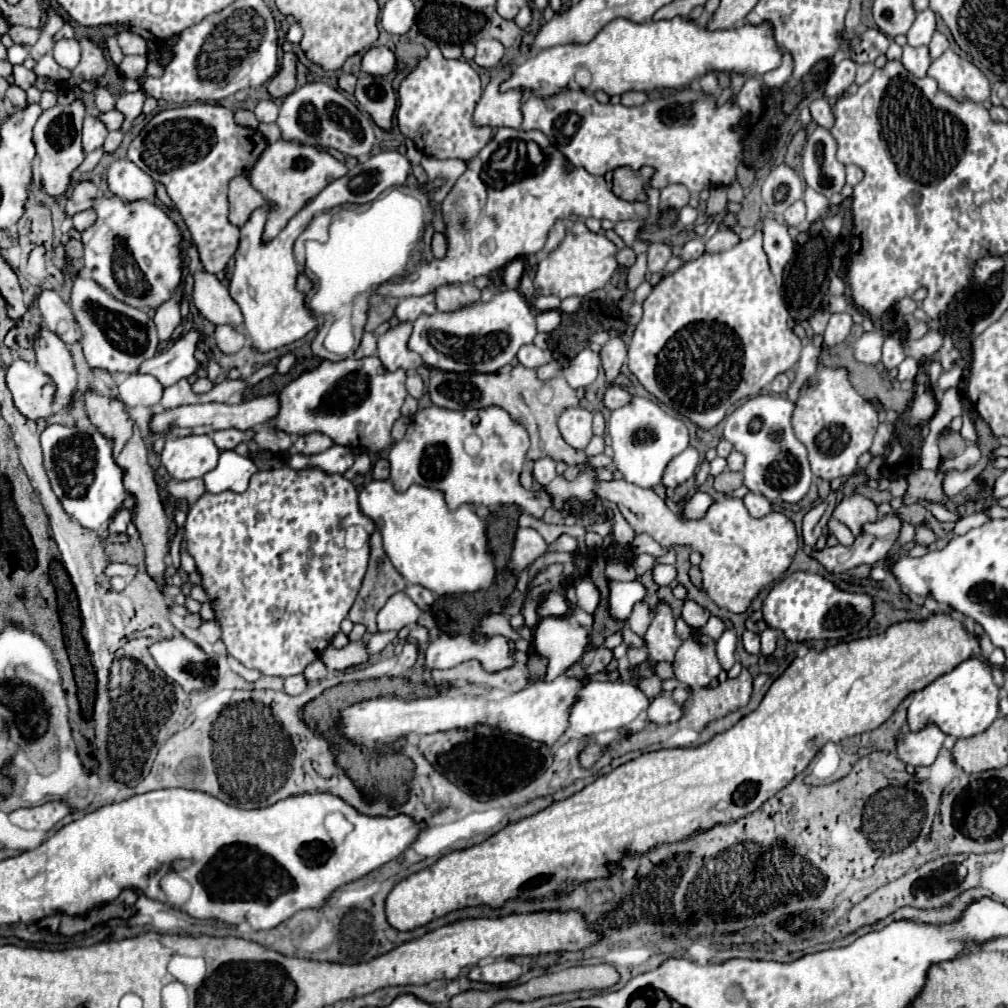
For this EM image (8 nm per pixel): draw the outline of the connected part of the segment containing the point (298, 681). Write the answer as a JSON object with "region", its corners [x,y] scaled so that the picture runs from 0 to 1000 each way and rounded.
{"region":[[[287,671],[287,673],[283,673],[283,687],[289,688],[289,690],[299,688],[299,685],[303,685],[303,681],[305,681],[305,675],[301,671]]]}

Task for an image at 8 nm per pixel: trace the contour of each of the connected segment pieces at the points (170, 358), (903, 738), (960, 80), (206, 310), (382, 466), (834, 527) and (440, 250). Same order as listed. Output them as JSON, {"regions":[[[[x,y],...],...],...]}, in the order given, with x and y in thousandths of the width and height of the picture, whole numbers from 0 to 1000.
{"regions":[[[[189,325],[168,347],[158,349],[150,357],[144,357],[138,369],[154,373],[162,383],[170,383],[180,375],[188,375],[197,363],[193,355],[193,345],[197,337],[199,337],[199,327]]],[[[918,720],[916,724],[904,726],[896,724],[892,728],[890,748],[896,756],[906,760],[922,760],[930,752],[932,742],[936,740],[938,728],[930,720]]],[[[943,48],[926,60],[920,75],[926,75],[932,81],[932,89],[949,99],[963,97],[965,101],[975,101],[983,95],[979,75],[965,62],[949,56]]],[[[201,268],[193,274],[191,300],[195,308],[213,323],[227,321],[235,327],[241,327],[241,312],[235,300],[229,296],[225,284],[221,284],[211,272]]],[[[376,454],[376,456],[372,458],[372,462],[370,462],[370,474],[372,474],[372,476],[384,476],[386,470],[388,470],[388,464],[386,464],[384,454]]],[[[824,514],[824,518],[822,518],[822,526],[828,530],[828,534],[830,534],[836,542],[844,542],[844,538],[848,538],[848,532],[844,530],[844,526],[842,526],[840,522],[832,520],[832,518],[826,516],[826,514]]],[[[438,230],[430,232],[430,240],[428,240],[428,248],[432,256],[439,256],[441,254],[441,234]]]]}

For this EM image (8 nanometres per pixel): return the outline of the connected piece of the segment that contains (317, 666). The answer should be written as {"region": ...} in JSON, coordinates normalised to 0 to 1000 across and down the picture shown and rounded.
{"region":[[[313,655],[313,657],[309,657],[309,661],[305,661],[305,665],[301,667],[301,671],[305,673],[305,675],[318,675],[318,673],[322,673],[322,661],[320,661],[320,657],[318,655]]]}

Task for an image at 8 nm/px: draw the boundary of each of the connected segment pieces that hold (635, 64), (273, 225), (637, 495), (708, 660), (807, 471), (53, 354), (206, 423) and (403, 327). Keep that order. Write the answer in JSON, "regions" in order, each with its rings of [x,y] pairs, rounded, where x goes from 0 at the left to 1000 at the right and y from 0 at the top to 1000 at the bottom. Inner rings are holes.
{"regions":[[[[676,16],[666,20],[644,20],[628,24],[624,20],[604,22],[582,44],[555,44],[537,50],[529,58],[513,63],[503,81],[495,89],[521,89],[537,97],[551,95],[559,89],[574,89],[570,71],[582,67],[586,71],[584,91],[598,89],[604,95],[620,93],[624,89],[650,89],[650,87],[678,87],[688,77],[703,71],[737,71],[741,75],[755,75],[775,63],[775,46],[767,40],[767,30],[757,26],[737,24],[733,28],[703,32],[697,24],[684,22]]],[[[275,139],[267,143],[265,149],[257,155],[251,169],[247,171],[249,183],[269,202],[269,210],[267,210],[267,218],[265,218],[261,236],[269,238],[271,234],[275,234],[277,228],[285,222],[285,218],[291,212],[295,212],[309,196],[313,196],[313,192],[316,192],[320,185],[338,177],[342,171],[344,171],[344,165],[332,159],[326,151],[320,151],[309,145],[297,145],[297,143],[283,141],[283,139]]],[[[619,475],[593,478],[591,487],[594,494],[602,494],[614,502],[632,532],[644,530],[660,544],[676,540],[695,548],[696,583],[711,601],[725,607],[739,607],[755,583],[781,565],[791,548],[791,528],[781,512],[765,508],[757,514],[747,514],[731,494],[717,494],[703,504],[699,514],[682,518],[670,512],[648,486],[624,480]]],[[[701,629],[680,635],[668,655],[670,673],[684,683],[699,683],[715,669],[715,657],[709,649],[709,635]]],[[[753,391],[729,405],[719,417],[719,437],[739,452],[737,480],[763,496],[777,496],[783,500],[795,498],[805,482],[807,470],[799,442],[791,437],[785,423],[785,409],[789,401],[775,393]]],[[[43,323],[35,335],[35,351],[41,367],[57,381],[55,399],[68,401],[76,385],[76,369],[66,341],[55,329],[47,327],[47,323]]],[[[265,391],[239,401],[191,401],[174,407],[164,407],[150,415],[148,427],[152,431],[168,431],[168,433],[188,433],[188,431],[209,433],[213,427],[223,427],[223,425],[233,425],[241,429],[241,427],[251,427],[255,421],[267,421],[269,415],[273,415],[273,411],[277,411],[277,393]]],[[[398,319],[394,325],[386,325],[380,333],[376,333],[374,353],[378,355],[384,367],[408,367],[420,361],[416,351],[406,347],[406,333],[408,333],[408,319]]]]}

